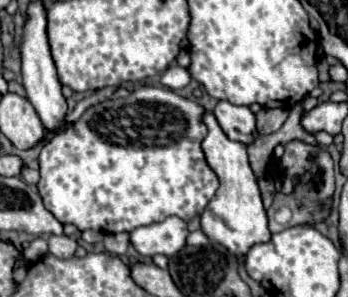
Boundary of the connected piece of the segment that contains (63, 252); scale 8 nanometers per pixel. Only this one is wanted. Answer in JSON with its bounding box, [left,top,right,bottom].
[49,235,77,259]

